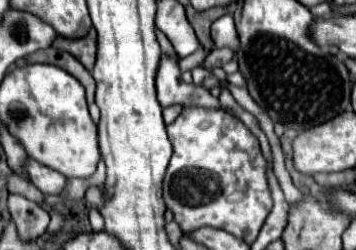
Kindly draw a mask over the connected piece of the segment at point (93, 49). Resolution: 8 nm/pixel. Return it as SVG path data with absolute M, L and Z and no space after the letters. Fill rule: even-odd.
M91 30L85 38L81 40L65 40L65 38L57 38L53 42L53 46L57 50L65 50L69 54L73 54L87 70L91 70L95 66L95 54L97 54L97 38L95 38L95 30Z

